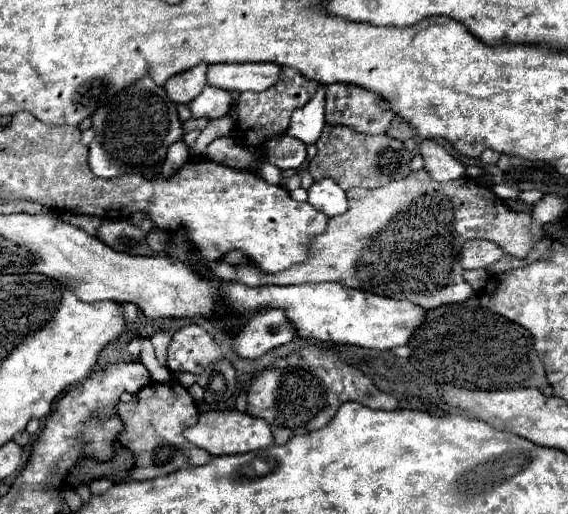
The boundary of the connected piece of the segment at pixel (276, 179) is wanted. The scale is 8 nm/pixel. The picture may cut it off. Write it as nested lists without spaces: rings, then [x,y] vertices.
[[[261,161],[259,163],[259,175],[267,181],[267,183],[273,183],[273,185],[279,185],[281,183],[281,169],[271,165],[269,161]]]

